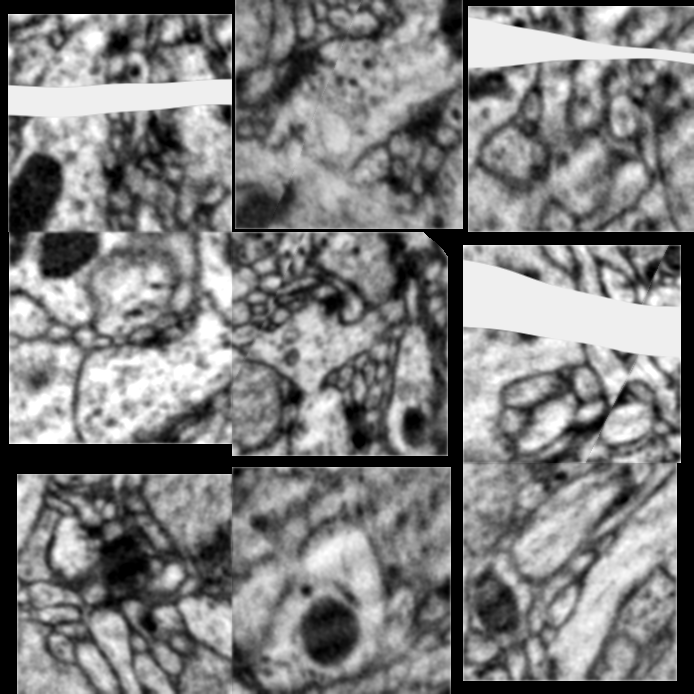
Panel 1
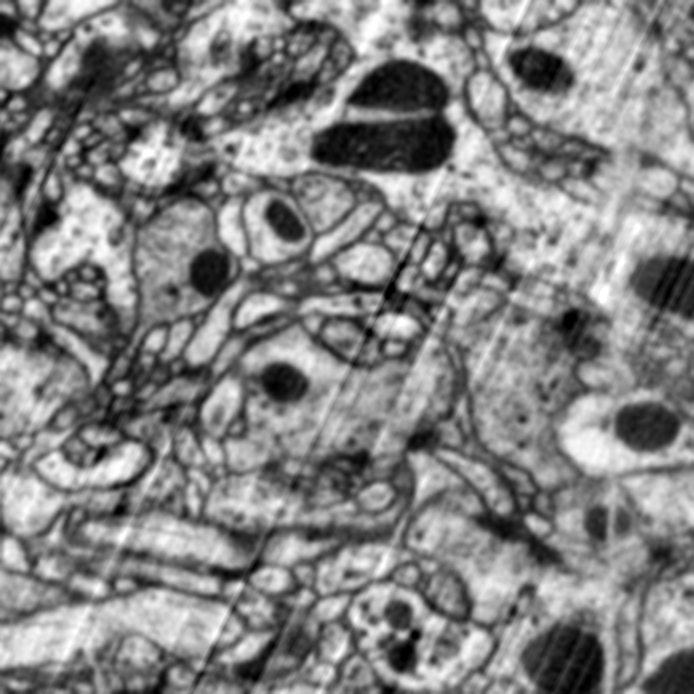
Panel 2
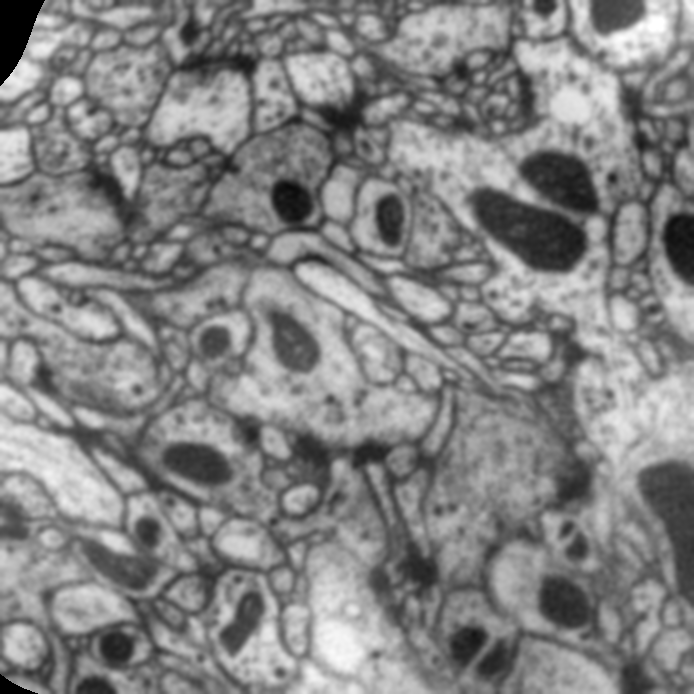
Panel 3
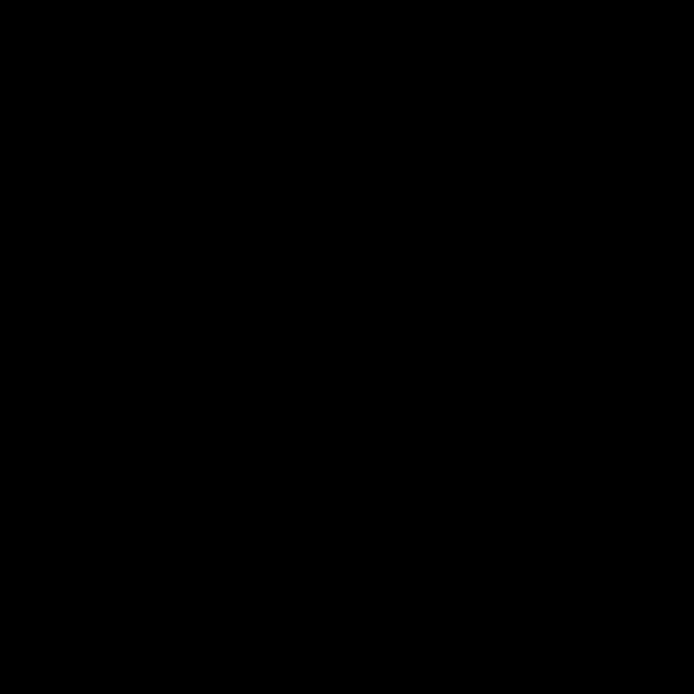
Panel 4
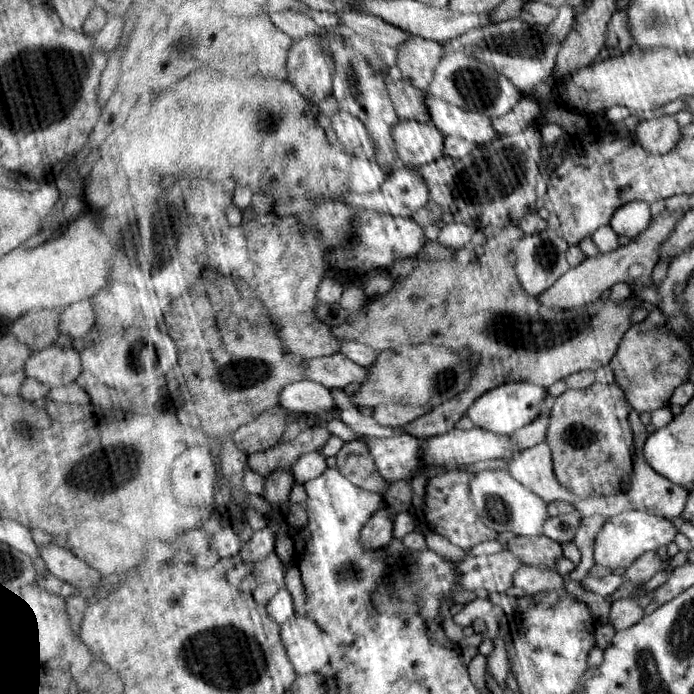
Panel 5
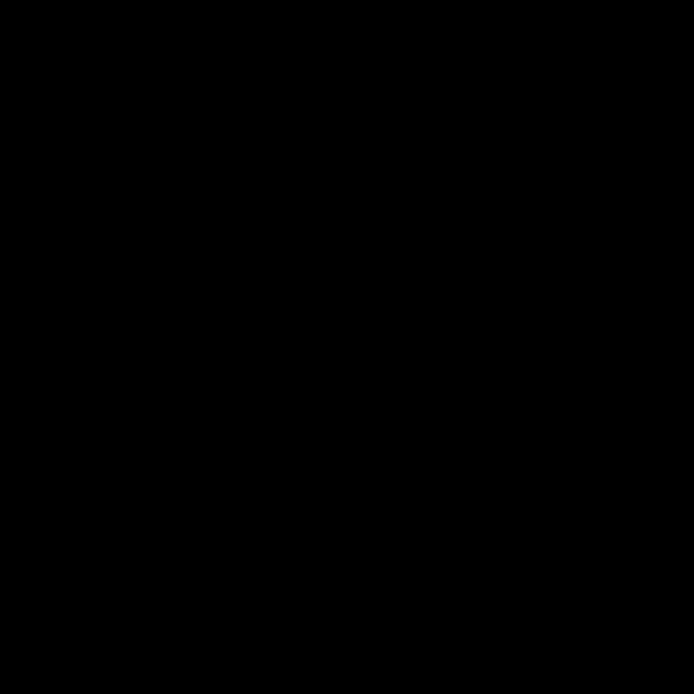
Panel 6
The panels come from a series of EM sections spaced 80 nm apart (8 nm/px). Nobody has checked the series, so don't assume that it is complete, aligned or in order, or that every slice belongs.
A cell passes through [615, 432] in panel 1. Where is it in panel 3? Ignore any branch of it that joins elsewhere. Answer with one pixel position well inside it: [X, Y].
[420, 300]

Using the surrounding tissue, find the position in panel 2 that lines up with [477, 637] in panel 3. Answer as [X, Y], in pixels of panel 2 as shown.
[599, 504]

